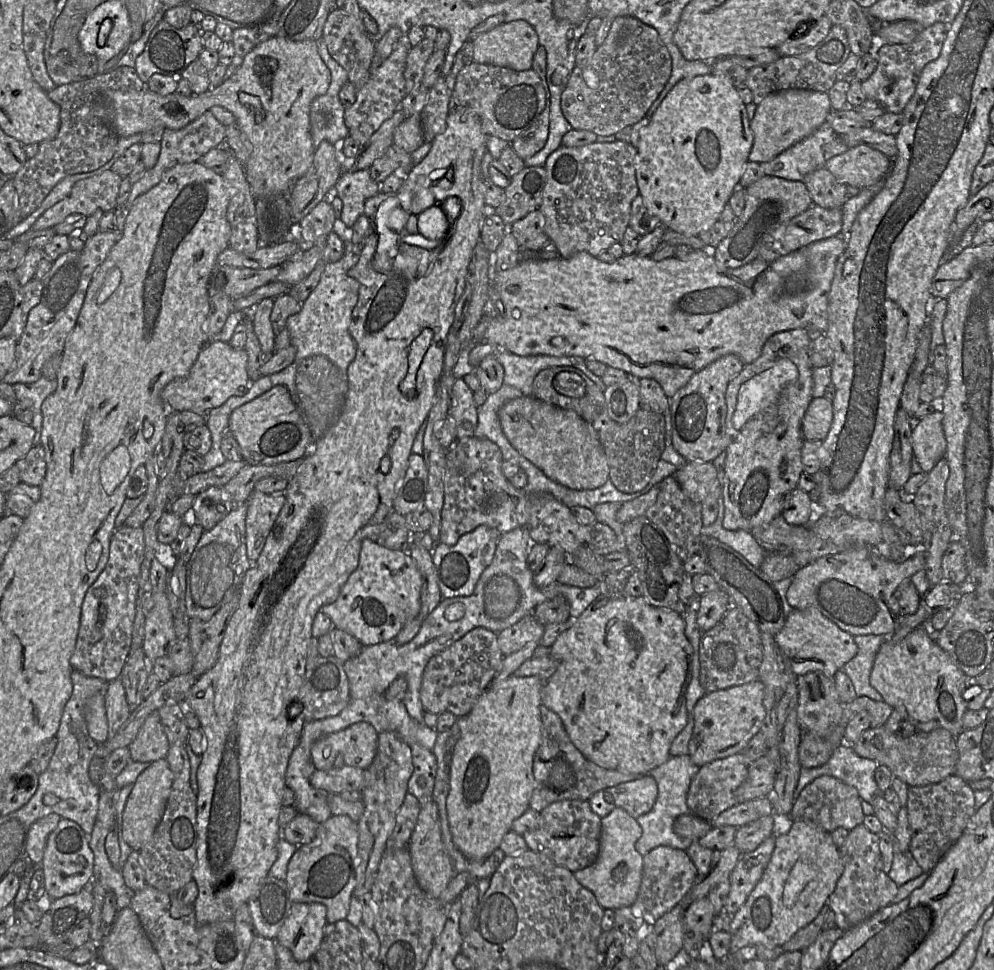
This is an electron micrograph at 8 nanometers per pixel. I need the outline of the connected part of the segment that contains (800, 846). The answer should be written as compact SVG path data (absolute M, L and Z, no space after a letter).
M795 820L788 833L775 838L775 849L764 873L745 903L733 915L730 935L730 953L747 946L764 945L768 948L781 947L798 930L811 923L819 914L844 870L839 848L834 844L831 833L809 820Z

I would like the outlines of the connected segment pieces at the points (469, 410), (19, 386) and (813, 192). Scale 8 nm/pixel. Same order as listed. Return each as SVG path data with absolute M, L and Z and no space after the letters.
M462 378L455 379L452 386L452 406L448 410L448 417L456 424L457 440L474 436L478 416L473 393Z
M43 375L33 383L15 383L12 385L17 400L32 410L33 420L31 426L35 429L34 446L41 445L42 404L57 389L57 385L57 379L49 380Z
M826 168L815 170L802 180L813 202L820 207L842 207L849 199L847 185L839 182Z

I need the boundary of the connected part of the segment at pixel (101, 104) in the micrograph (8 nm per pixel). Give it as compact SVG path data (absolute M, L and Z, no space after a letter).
M122 66L106 74L57 86L47 92L49 99L60 108L60 128L57 136L39 144L39 151L29 158L12 177L16 190L15 210L20 222L39 208L52 188L65 177L94 171L113 157L119 136L107 121L107 96L121 89L140 91L144 82L135 68Z

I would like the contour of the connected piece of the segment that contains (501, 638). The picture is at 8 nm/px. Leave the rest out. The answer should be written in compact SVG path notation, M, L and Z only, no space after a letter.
M530 613L514 625L497 633L498 644L504 656L522 649L529 642L539 643L544 633L544 625Z

